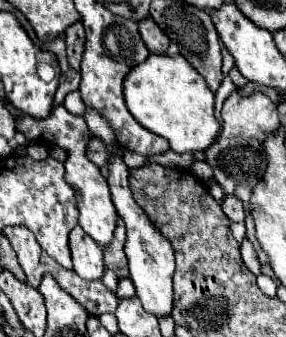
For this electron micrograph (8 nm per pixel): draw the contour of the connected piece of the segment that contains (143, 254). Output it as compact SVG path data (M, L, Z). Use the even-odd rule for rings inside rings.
M112 156L110 158L110 176L108 176L108 184L110 184L110 192L112 192L112 200L114 206L118 210L118 214L122 216L124 224L126 224L126 258L128 258L128 268L130 268L130 278L136 286L136 296L140 298L144 310L150 310L156 316L162 314L170 314L172 310L172 274L174 274L174 252L170 242L152 226L152 222L148 220L146 214L142 214L140 206L134 202L132 192L128 188L128 168L122 162L120 156Z

